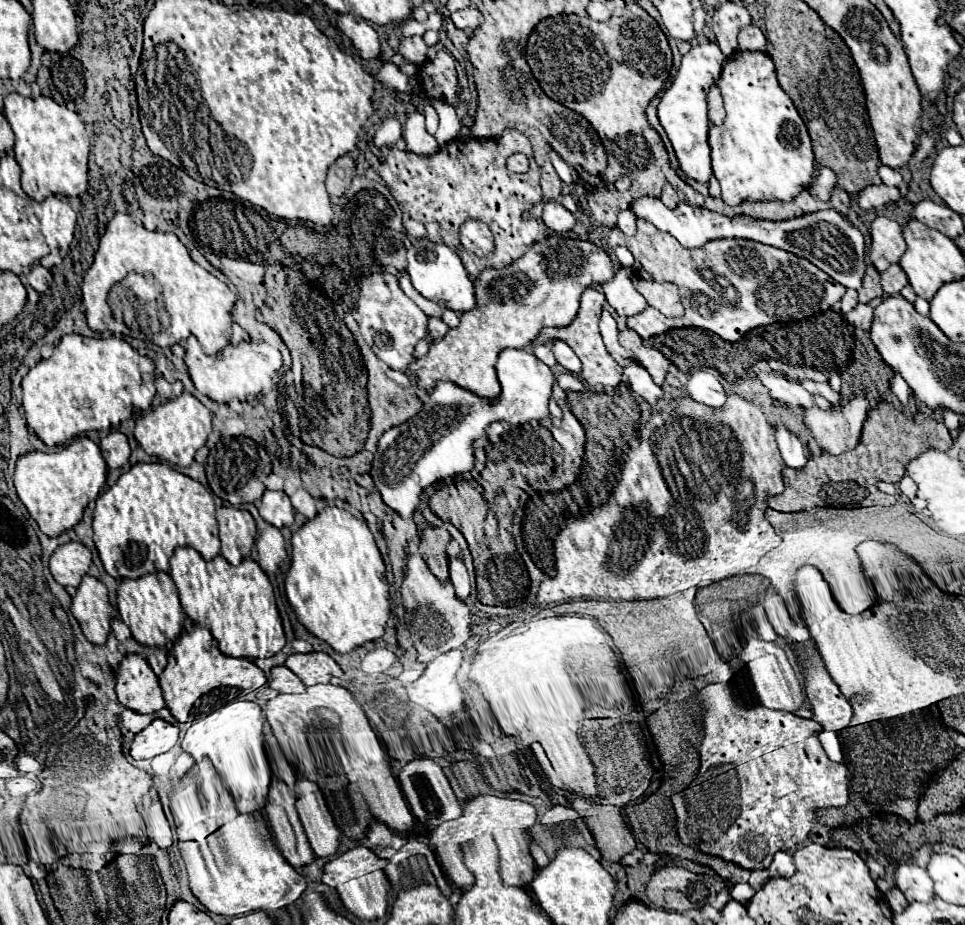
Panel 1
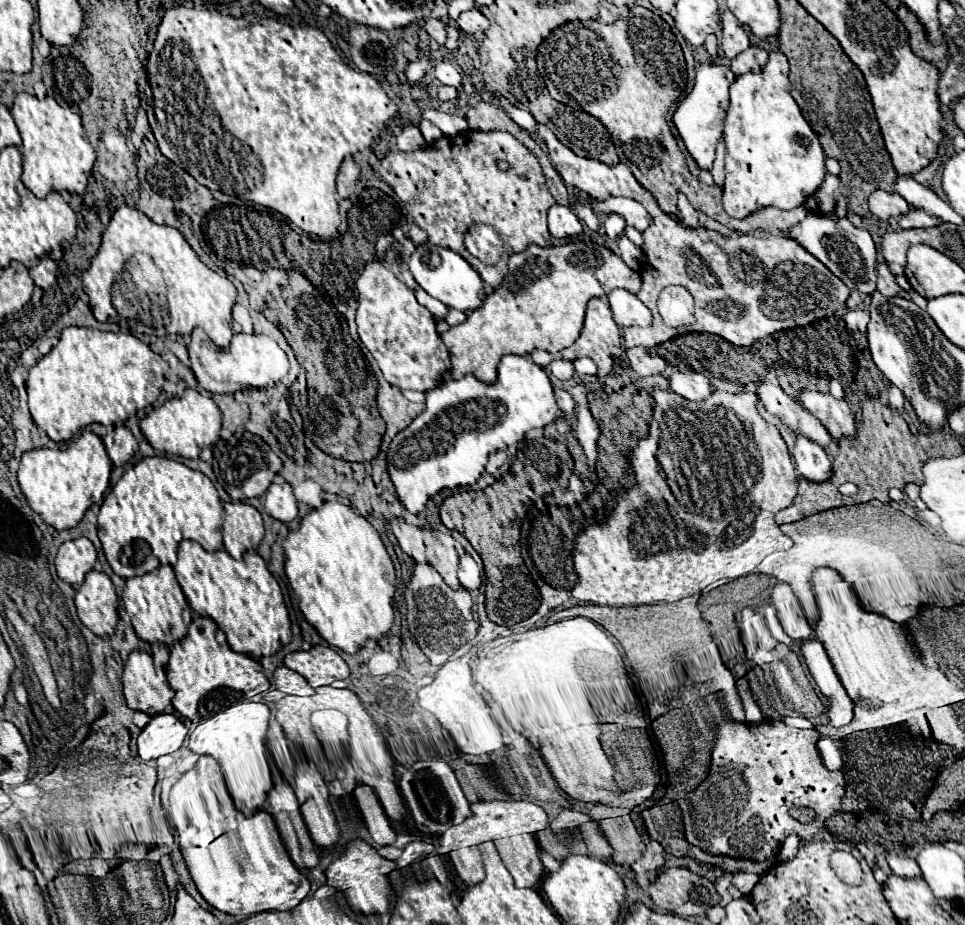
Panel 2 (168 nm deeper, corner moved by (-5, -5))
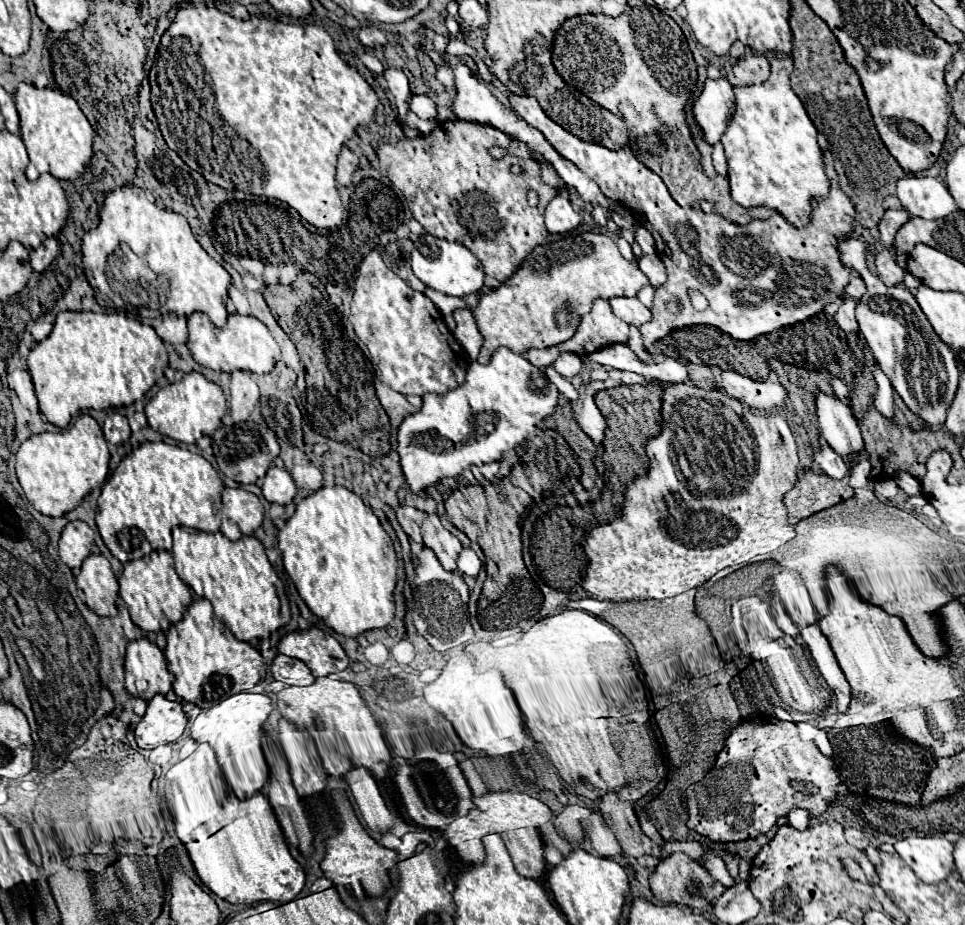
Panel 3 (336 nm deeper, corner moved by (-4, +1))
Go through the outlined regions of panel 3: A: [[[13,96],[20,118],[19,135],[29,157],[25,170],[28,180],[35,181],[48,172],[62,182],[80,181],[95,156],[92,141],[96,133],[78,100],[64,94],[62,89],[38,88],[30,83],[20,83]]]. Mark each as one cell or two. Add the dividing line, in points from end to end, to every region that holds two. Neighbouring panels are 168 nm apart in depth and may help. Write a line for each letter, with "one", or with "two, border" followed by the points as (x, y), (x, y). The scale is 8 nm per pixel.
A: one

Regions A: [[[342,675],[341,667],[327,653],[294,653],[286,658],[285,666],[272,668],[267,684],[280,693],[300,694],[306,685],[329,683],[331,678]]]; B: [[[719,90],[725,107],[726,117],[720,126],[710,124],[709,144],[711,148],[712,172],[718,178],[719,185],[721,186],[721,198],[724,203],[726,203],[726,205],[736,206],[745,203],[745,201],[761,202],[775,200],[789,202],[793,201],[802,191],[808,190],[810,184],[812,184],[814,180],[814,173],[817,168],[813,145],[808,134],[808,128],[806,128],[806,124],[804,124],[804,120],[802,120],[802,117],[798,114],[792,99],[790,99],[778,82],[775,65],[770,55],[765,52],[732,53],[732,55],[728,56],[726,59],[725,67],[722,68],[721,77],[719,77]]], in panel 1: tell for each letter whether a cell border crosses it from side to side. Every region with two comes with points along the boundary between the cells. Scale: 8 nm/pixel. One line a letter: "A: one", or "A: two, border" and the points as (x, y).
A: two, border (284, 666), (287, 666), (305, 685)
B: one

